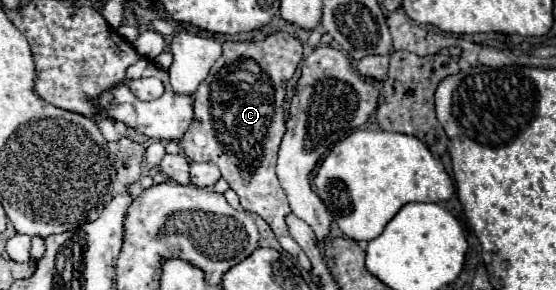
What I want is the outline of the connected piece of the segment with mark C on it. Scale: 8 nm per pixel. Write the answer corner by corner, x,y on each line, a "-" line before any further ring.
282,31
268,35
264,41
250,41
256,45
232,43
234,41
224,43
222,57
200,83
196,91
194,119
180,145
190,161
216,163
222,177
238,193
242,207
258,213
272,227
282,249
310,271
308,257
292,235
288,235
284,219
290,213
290,207
276,177
276,155
286,131
286,83
292,79
302,59
302,43

